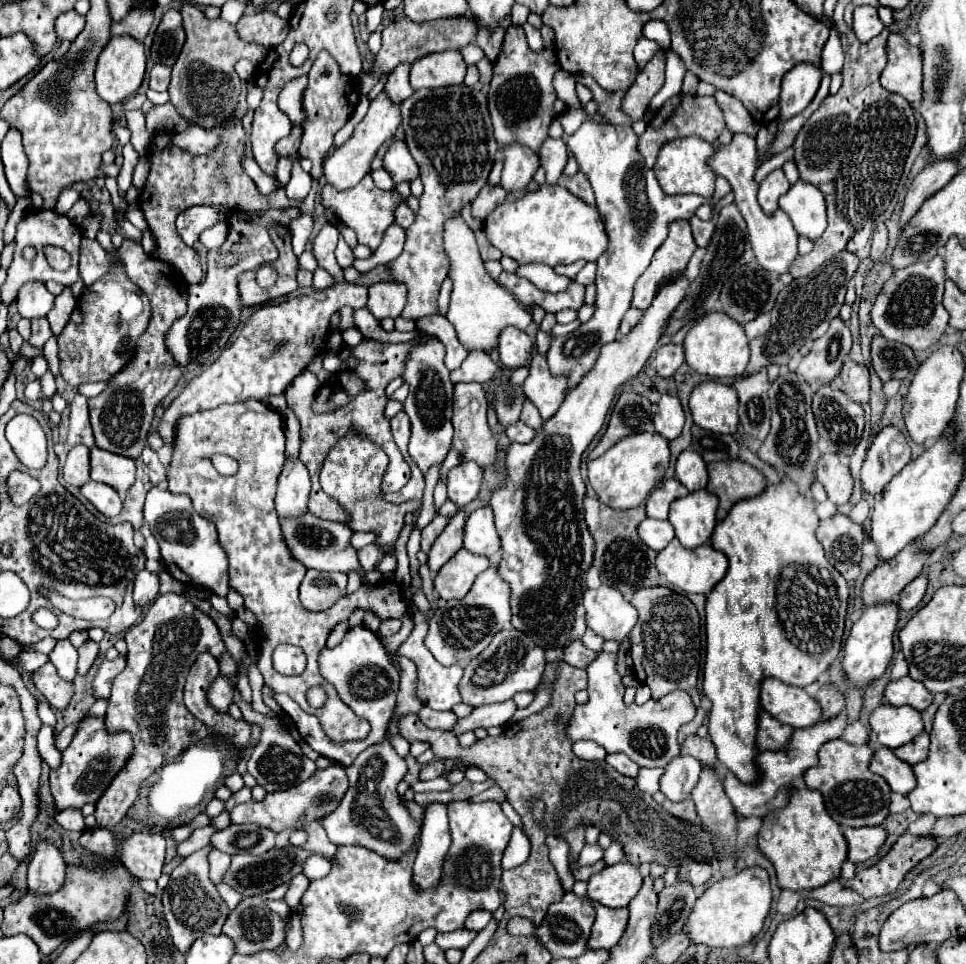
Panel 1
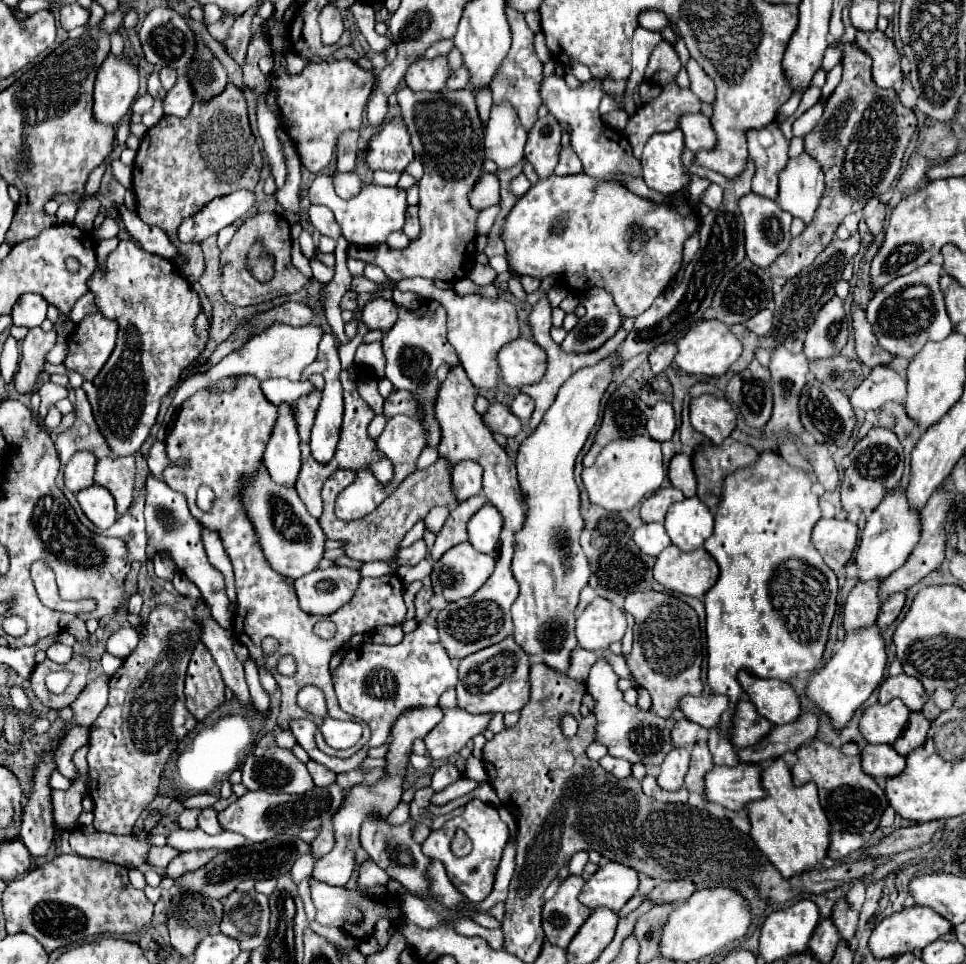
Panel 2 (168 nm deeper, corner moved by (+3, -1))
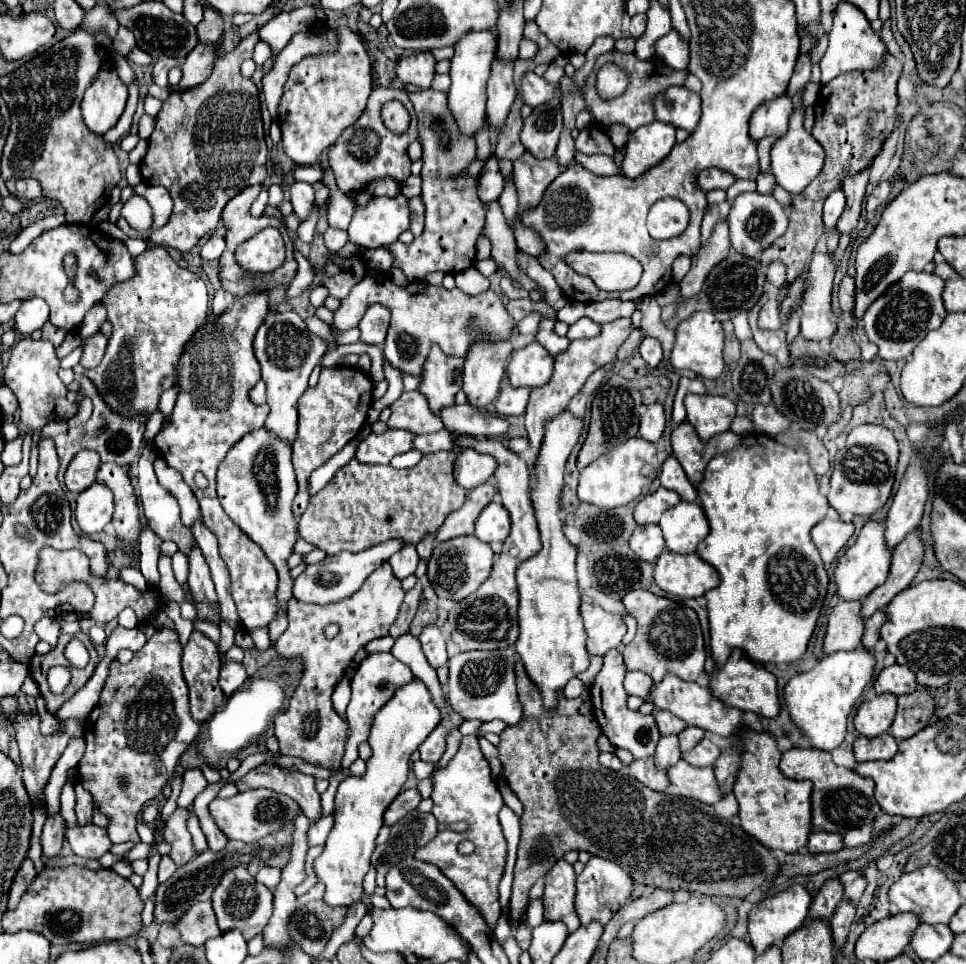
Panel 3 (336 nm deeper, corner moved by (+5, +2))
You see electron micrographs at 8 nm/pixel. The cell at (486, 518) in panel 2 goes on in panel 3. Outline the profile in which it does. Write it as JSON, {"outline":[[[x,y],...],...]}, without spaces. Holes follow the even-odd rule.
{"outline":[[[494,499],[478,517],[474,535],[484,543],[502,543],[510,533],[510,515],[498,499]]]}

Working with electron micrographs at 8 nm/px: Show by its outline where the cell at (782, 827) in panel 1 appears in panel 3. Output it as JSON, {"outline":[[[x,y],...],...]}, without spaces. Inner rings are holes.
{"outline":[[[744,727],[742,731],[738,731],[738,735],[742,743],[742,763],[738,769],[738,777],[734,781],[734,797],[740,805],[742,829],[746,829],[748,835],[756,837],[768,849],[780,849],[784,853],[802,853],[806,849],[808,835],[812,831],[812,807],[810,807],[812,783],[810,781],[790,781],[780,773],[778,763],[780,763],[782,753],[776,747],[776,739],[768,731],[758,733],[750,727]]]}

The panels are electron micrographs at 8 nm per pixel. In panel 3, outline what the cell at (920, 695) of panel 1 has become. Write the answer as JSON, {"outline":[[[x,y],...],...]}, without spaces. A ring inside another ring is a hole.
{"outline":[[[898,663],[884,667],[880,675],[874,681],[874,691],[880,693],[894,693],[894,695],[906,695],[916,689],[916,677],[908,667],[902,667]]]}

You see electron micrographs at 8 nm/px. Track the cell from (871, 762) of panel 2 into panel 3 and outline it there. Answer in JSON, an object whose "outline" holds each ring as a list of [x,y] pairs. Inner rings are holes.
{"outline":[[[890,733],[874,739],[860,735],[854,741],[856,761],[888,761],[896,755],[896,751],[898,751],[898,741]]]}

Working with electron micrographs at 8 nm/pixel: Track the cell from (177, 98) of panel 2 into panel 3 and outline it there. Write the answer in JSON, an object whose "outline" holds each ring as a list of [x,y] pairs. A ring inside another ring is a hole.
{"outline":[[[198,43],[194,47],[194,51],[188,53],[188,57],[182,65],[184,75],[182,75],[182,81],[180,81],[180,91],[196,87],[210,77],[212,69],[214,69],[214,61],[216,61],[212,49],[214,49],[214,45]]]}

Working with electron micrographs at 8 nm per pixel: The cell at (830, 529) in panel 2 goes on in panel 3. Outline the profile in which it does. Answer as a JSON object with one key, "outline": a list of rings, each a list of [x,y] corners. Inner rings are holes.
{"outline":[[[822,519],[818,525],[814,525],[812,541],[818,547],[822,561],[832,563],[836,559],[838,551],[848,543],[852,533],[854,533],[854,525],[844,523],[844,521]]]}

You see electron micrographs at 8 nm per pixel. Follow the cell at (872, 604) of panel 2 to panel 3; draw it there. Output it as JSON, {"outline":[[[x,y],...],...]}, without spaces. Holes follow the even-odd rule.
{"outline":[[[840,601],[826,625],[822,651],[826,655],[834,651],[854,651],[860,647],[864,633],[864,619],[860,615],[860,601]]]}

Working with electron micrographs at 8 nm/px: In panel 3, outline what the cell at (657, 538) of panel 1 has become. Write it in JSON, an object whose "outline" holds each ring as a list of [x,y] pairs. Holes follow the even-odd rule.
{"outline":[[[638,525],[630,537],[630,549],[648,563],[656,563],[658,555],[664,549],[662,531],[658,525]]]}

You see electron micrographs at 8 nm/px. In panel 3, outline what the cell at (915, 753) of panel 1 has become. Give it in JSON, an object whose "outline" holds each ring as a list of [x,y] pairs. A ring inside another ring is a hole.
{"outline":[[[916,689],[910,695],[898,697],[898,711],[890,727],[890,733],[898,741],[916,735],[920,729],[924,729],[930,723],[934,709],[936,703],[930,695],[930,689]]]}

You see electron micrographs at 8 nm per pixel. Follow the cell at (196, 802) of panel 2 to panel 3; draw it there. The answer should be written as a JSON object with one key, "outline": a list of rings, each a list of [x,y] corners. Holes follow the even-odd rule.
{"outline":[[[186,769],[184,771],[184,783],[182,783],[182,791],[180,797],[176,799],[178,807],[190,807],[194,797],[208,785],[208,781],[204,779],[200,769]]]}

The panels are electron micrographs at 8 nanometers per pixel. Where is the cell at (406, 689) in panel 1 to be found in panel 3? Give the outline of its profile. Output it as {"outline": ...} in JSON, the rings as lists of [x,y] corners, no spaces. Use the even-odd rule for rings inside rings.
{"outline":[[[416,761],[414,767],[412,767],[412,771],[414,771],[414,777],[416,777],[418,781],[422,781],[422,779],[426,779],[426,777],[434,771],[434,765],[424,763],[424,761]]]}

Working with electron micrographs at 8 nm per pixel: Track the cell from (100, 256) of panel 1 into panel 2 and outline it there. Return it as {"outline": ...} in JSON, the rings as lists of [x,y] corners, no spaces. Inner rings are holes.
{"outline":[[[130,238],[120,240],[118,248],[108,254],[104,264],[98,264],[88,280],[88,288],[96,298],[98,310],[118,322],[118,340],[112,356],[104,364],[104,370],[92,380],[84,382],[82,390],[86,392],[92,412],[96,414],[96,424],[104,434],[112,456],[128,456],[140,450],[144,440],[148,438],[160,408],[160,400],[166,392],[170,392],[178,380],[182,370],[186,370],[204,350],[208,338],[196,336],[194,320],[202,308],[196,290],[180,276],[180,270],[172,260],[148,254],[140,244]]]}

